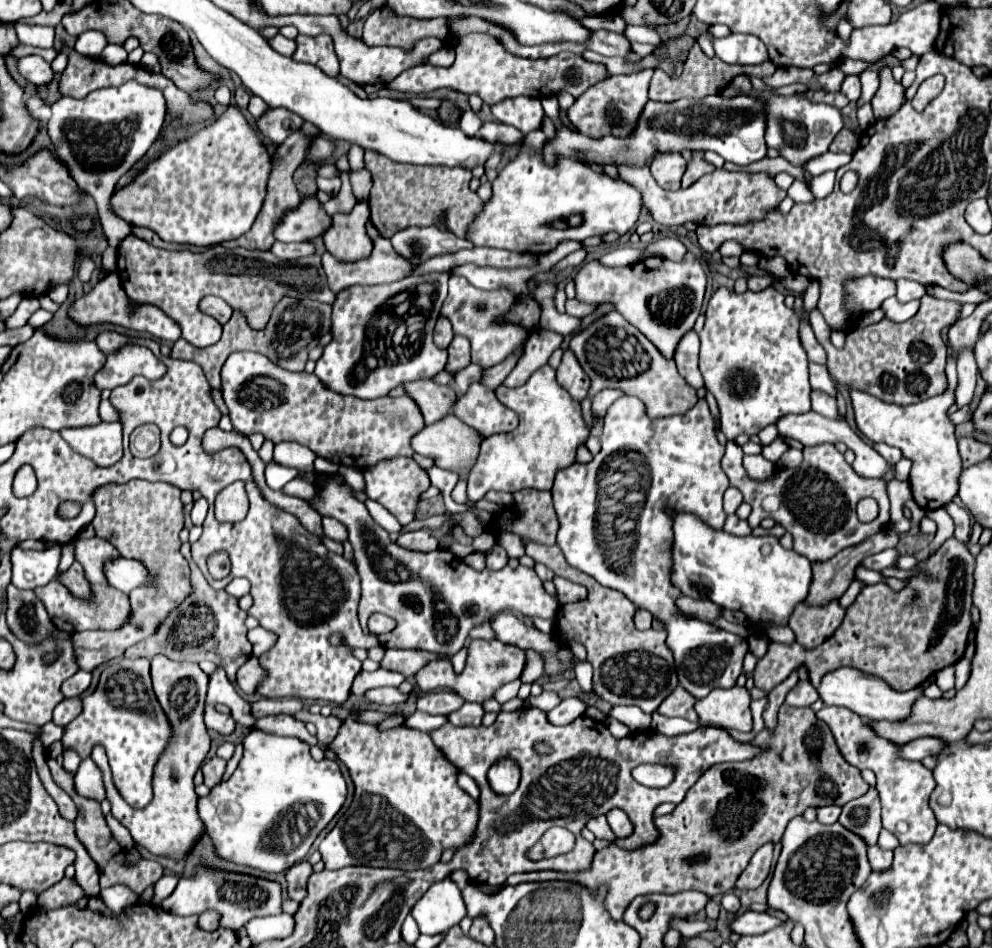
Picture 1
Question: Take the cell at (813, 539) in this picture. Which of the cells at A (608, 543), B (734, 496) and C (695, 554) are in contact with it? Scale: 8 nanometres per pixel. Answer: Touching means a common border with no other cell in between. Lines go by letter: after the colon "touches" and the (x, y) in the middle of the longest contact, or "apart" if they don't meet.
A: touches (723, 469)
B: touches (739, 490)
C: touches (803, 555)

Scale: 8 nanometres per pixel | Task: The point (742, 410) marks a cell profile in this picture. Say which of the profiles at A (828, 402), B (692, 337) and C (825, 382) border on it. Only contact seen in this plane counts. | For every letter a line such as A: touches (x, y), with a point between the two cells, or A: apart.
A: touches (810, 400)
B: touches (699, 359)
C: touches (808, 376)

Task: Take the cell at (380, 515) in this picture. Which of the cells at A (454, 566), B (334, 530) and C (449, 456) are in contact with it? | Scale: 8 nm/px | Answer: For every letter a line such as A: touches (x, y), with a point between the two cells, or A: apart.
A: touches (373, 519)
B: apart
C: apart

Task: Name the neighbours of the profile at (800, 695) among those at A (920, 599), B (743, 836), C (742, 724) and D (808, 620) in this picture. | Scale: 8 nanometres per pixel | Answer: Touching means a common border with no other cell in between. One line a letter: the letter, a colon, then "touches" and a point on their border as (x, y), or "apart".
A: touches (812, 684)
B: touches (796, 706)
C: apart
D: apart

